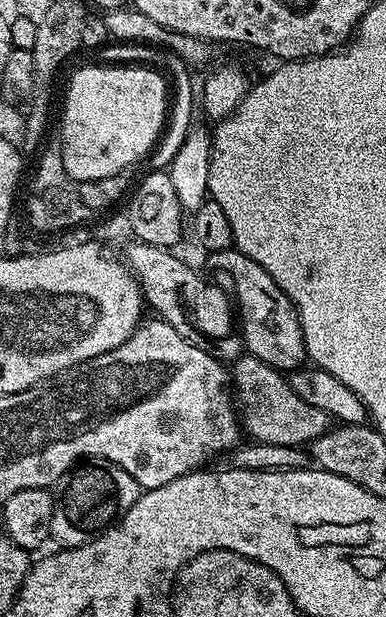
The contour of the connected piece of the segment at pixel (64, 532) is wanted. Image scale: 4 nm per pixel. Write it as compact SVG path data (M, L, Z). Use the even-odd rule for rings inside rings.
M87 459L76 464L65 475L61 475L61 479L53 486L53 492L55 498L53 499L50 540L56 541L56 546L76 549L78 545L89 543L94 537L98 537L100 533L110 529L124 513L129 511L129 507L133 507L141 490L139 484L133 479L133 475L129 475L129 471L117 467L117 463Z

